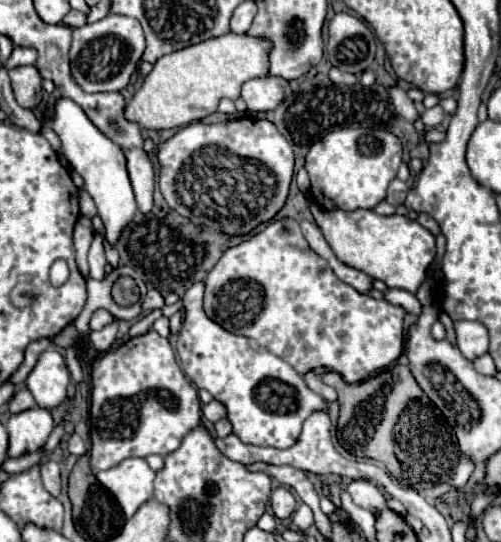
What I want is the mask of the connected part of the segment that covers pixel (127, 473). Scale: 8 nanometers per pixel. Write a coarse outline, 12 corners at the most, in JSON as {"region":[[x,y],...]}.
{"region":[[138,457],[96,479],[126,517],[154,497],[154,471]]}

